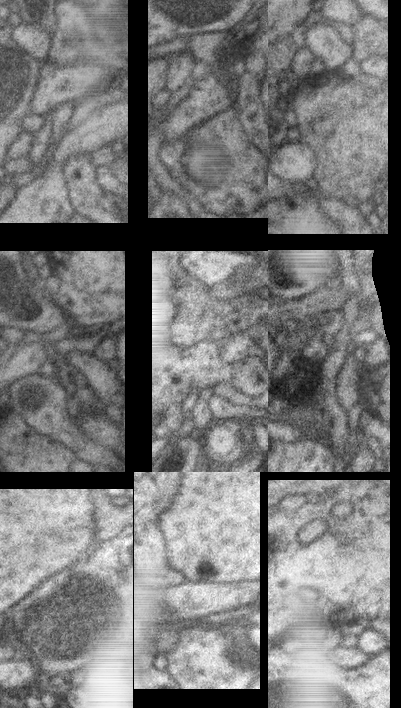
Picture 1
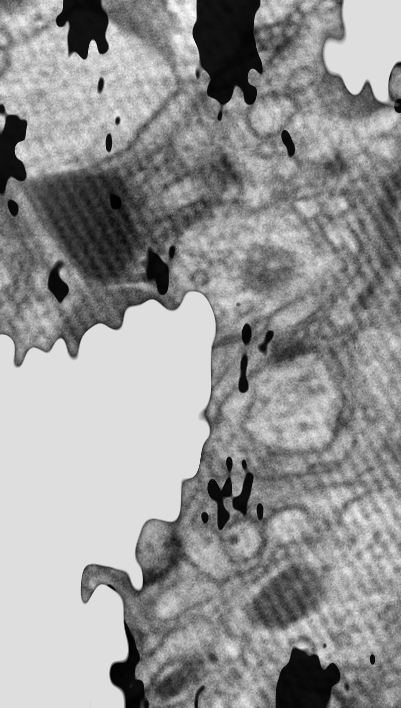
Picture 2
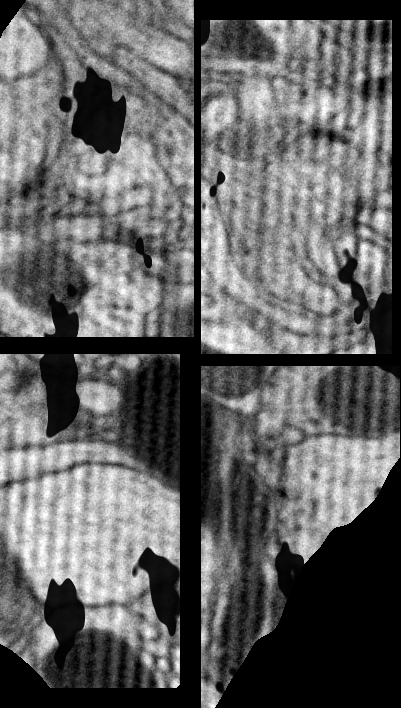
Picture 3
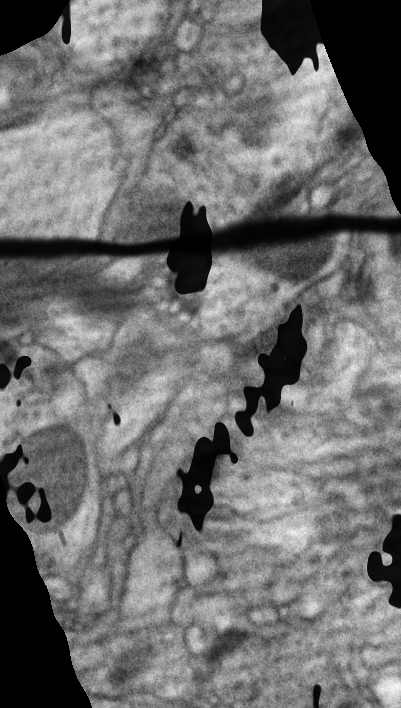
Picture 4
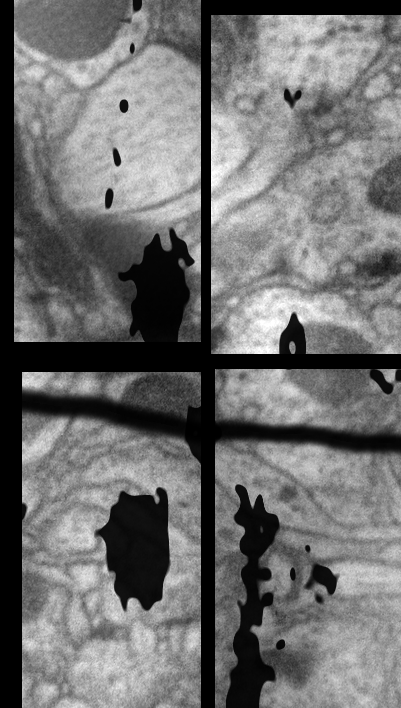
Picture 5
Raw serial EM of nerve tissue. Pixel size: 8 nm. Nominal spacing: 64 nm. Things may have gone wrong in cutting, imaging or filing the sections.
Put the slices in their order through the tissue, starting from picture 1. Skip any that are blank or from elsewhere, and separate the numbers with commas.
1, 4, 5, 3, 2

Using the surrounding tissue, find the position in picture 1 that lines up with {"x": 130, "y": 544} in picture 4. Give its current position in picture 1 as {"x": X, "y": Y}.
{"x": 28, "y": 179}

